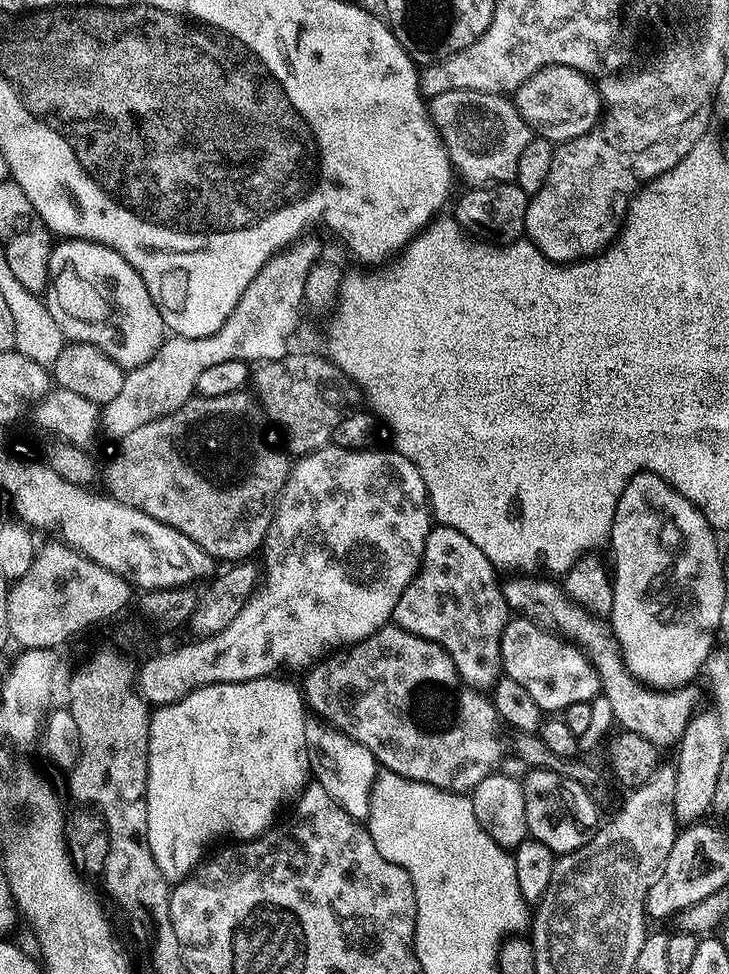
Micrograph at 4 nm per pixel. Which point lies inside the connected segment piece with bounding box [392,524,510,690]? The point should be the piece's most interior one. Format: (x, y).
(455, 600)

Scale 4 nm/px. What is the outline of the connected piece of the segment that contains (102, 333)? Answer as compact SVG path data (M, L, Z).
M61 239L50 254L48 279L48 309L69 341L98 346L125 370L145 364L164 343L162 314L122 254L89 240Z

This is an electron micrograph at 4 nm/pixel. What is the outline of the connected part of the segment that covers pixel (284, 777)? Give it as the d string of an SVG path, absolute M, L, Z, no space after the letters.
M279 675L259 676L246 682L233 684L207 684L204 688L195 688L190 695L173 704L157 707L152 712L150 722L150 742L148 743L148 841L154 854L154 862L158 862L158 870L169 882L185 880L196 869L197 864L205 859L206 853L213 847L219 836L232 836L233 841L254 840L273 827L274 821L281 815L280 807L289 800L295 801L310 783L308 767L308 747L306 746L306 701L301 689L296 688L288 680L279 680Z

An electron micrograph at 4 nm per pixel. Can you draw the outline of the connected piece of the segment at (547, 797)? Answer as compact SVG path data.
M534 768L525 773L522 783L529 837L550 846L550 850L557 854L573 852L578 850L578 846L586 846L602 820L602 816L596 813L593 793L578 782L565 780L563 776L545 768Z

